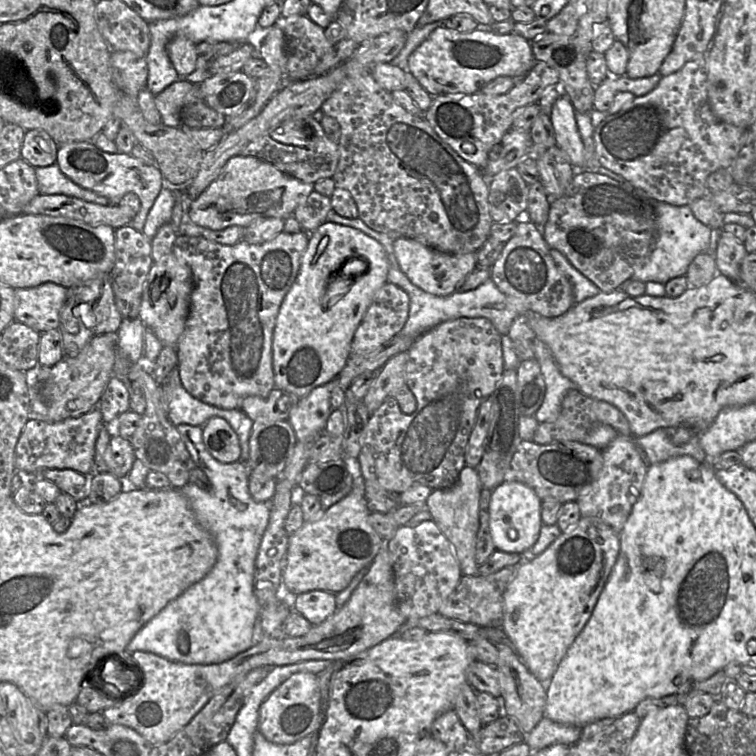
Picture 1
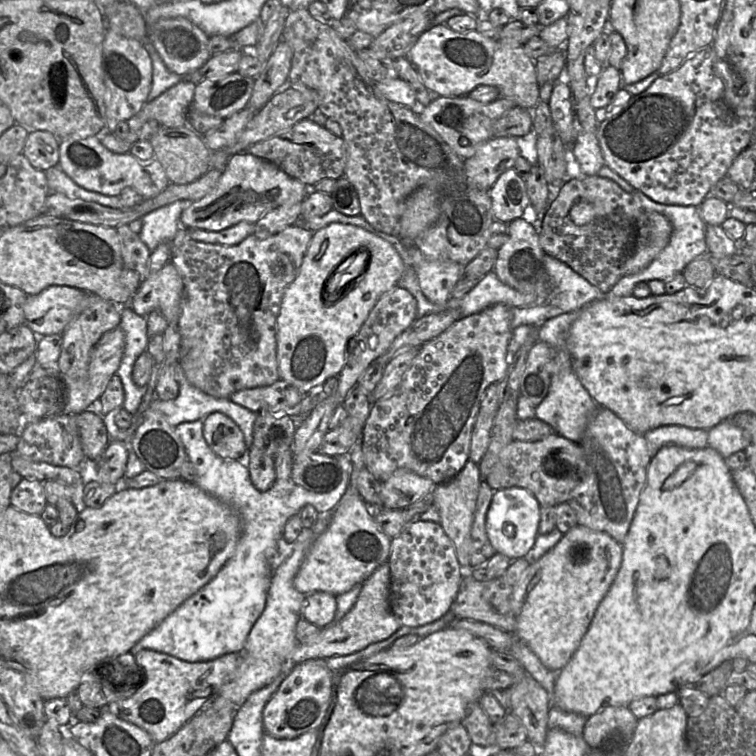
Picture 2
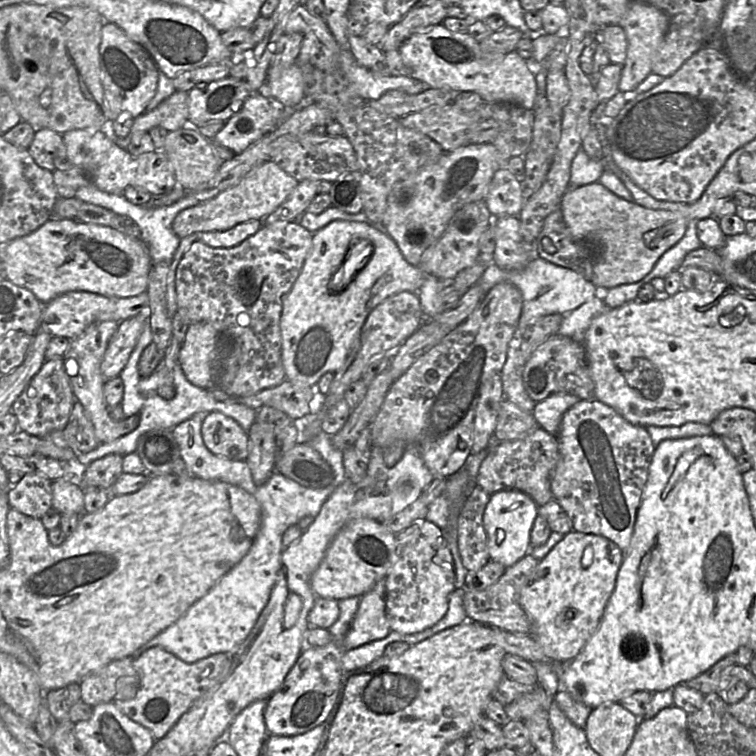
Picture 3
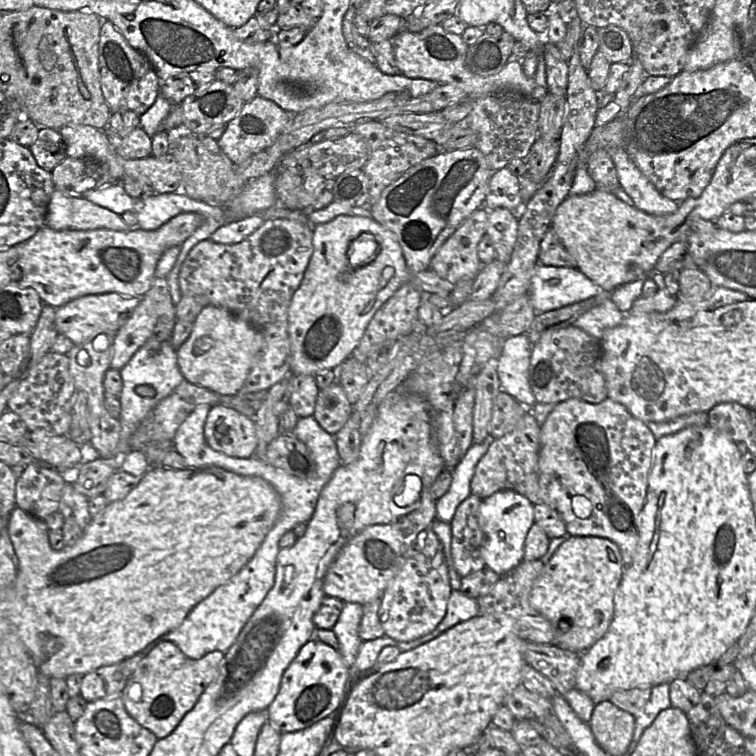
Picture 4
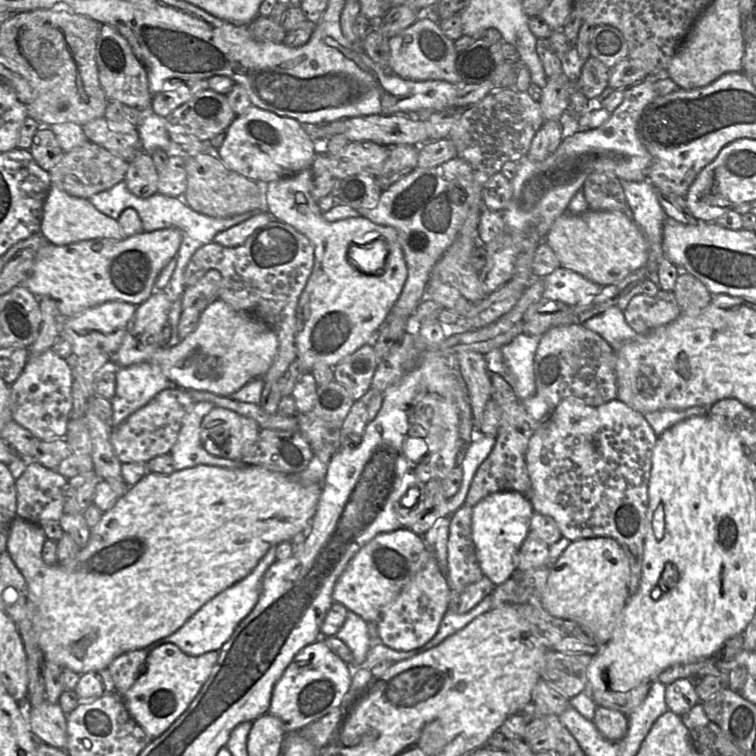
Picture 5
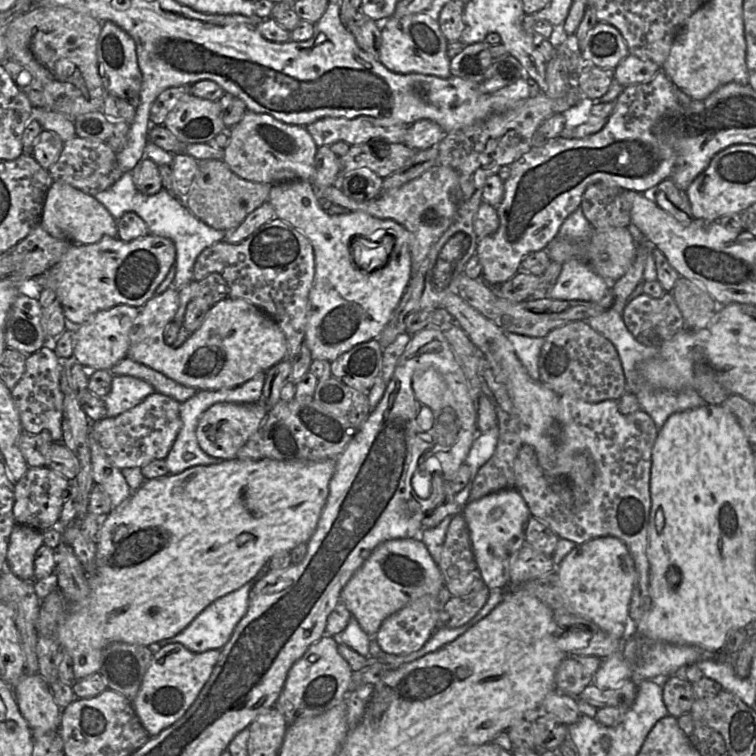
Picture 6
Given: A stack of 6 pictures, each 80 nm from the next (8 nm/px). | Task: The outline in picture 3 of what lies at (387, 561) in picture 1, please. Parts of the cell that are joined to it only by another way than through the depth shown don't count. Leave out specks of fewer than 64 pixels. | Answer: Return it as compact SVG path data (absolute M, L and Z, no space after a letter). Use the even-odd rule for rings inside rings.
M385 579L361 596L356 615L341 641L343 650L351 650L389 635L391 628L386 615L385 597ZM155 646L134 659L140 679L136 696L130 700L113 702L131 720L149 729L155 740L162 739L193 704L224 677L229 659L230 654L217 653L197 662L187 663L163 647Z

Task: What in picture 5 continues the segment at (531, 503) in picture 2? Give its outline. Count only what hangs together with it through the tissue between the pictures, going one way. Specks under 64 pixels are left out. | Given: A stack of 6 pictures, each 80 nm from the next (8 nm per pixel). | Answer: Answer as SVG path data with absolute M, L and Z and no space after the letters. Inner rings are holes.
M515 491L493 493L472 507L472 538L484 576L495 586L508 580L517 569L517 556L529 533L534 513L528 497Z

